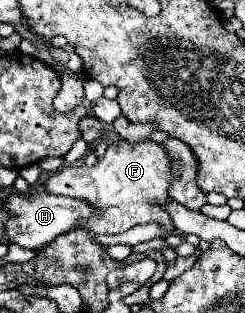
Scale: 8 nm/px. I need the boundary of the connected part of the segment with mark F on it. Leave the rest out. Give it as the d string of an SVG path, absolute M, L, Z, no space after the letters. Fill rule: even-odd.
M115 141L107 147L103 159L99 159L93 167L87 165L67 165L57 173L51 173L43 183L43 189L53 195L67 195L85 201L87 205L97 209L97 215L91 219L83 219L81 227L91 229L97 235L113 235L125 233L127 229L141 223L161 223L169 231L175 231L169 215L159 207L167 201L167 187L171 181L171 161L165 149L153 141L129 143Z

